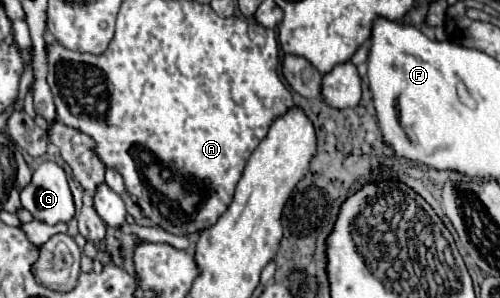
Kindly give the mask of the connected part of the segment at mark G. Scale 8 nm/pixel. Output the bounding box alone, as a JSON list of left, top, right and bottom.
[21,161,75,225]

